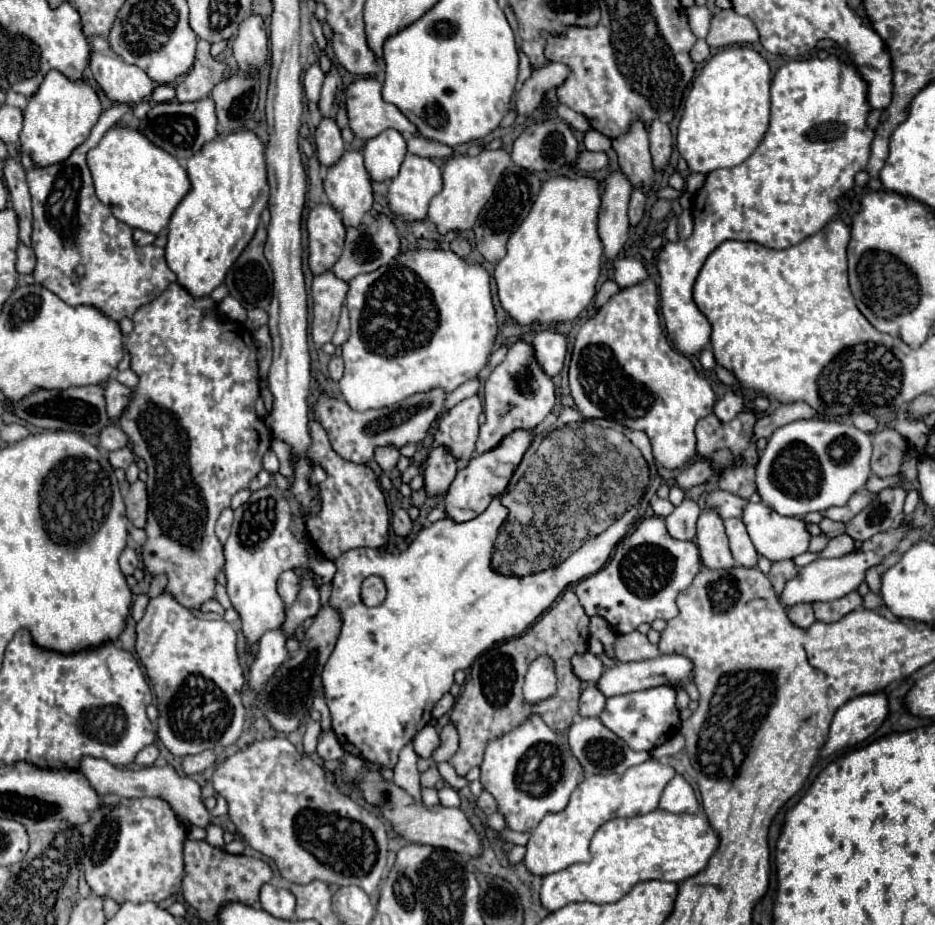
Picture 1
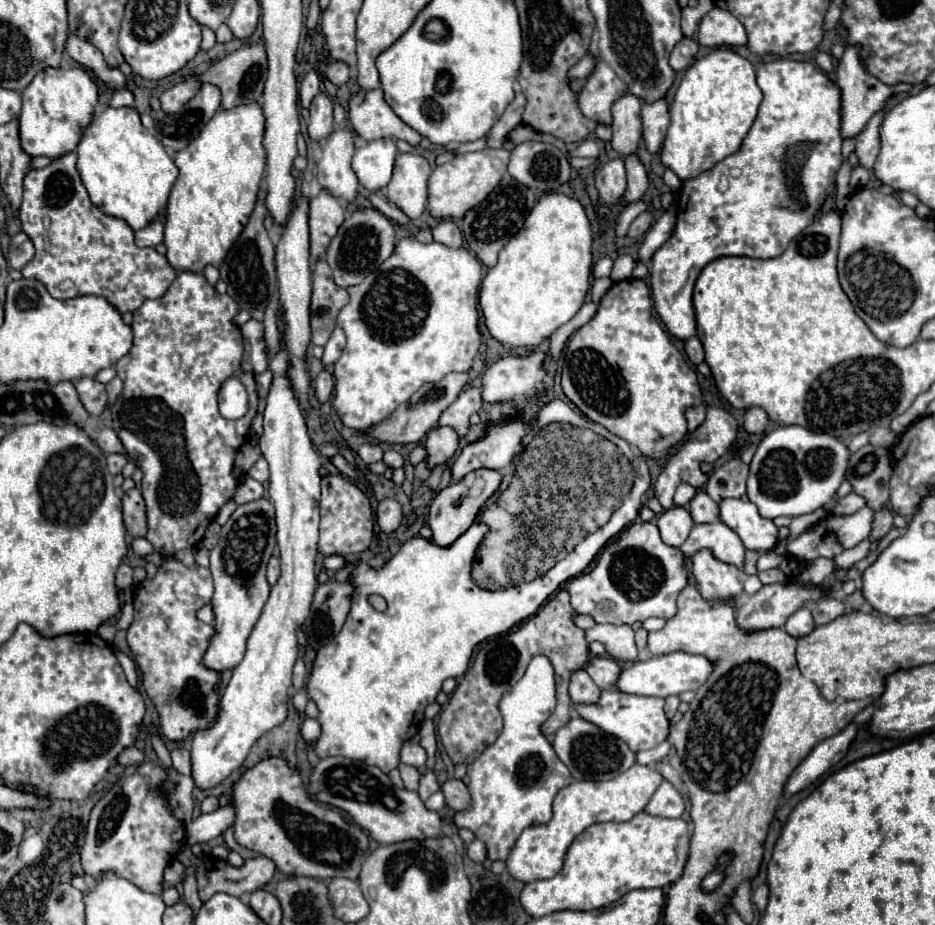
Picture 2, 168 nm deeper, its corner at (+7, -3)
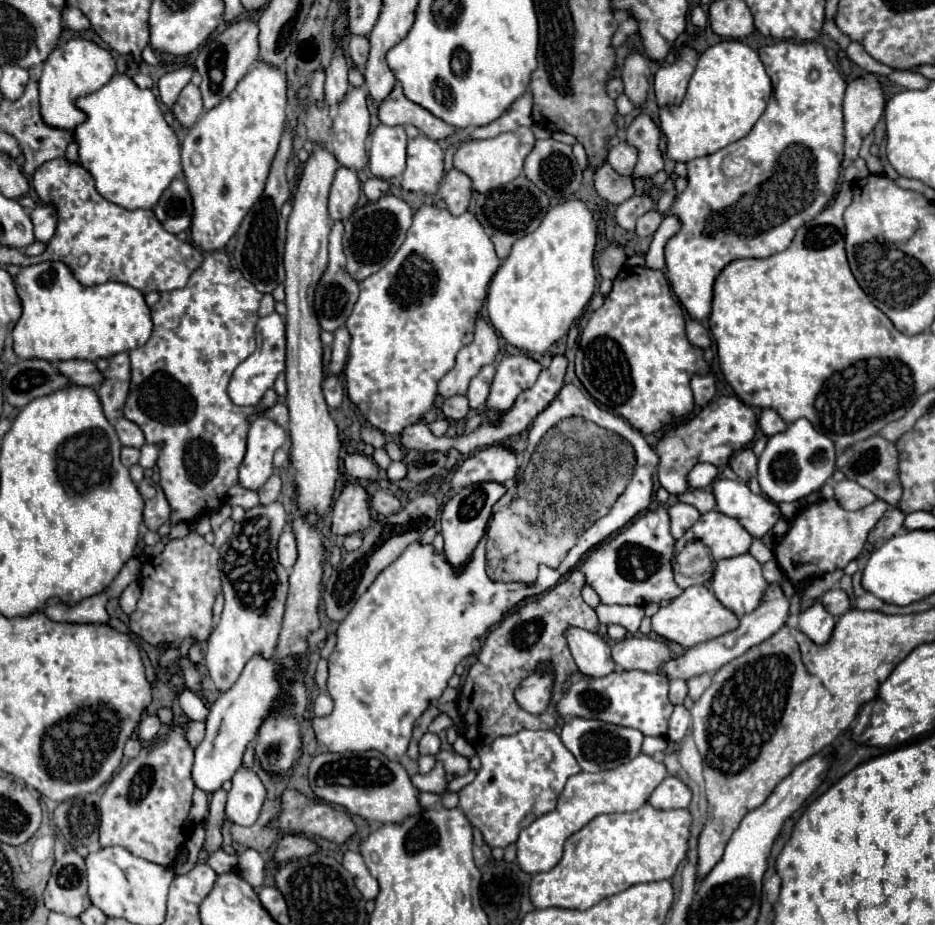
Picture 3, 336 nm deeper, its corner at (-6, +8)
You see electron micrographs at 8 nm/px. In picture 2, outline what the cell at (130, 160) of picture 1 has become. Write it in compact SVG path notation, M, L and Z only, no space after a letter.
M105 107L103 113L93 115L91 123L87 125L77 145L77 169L89 193L91 203L99 207L103 213L127 221L127 225L133 231L147 227L165 209L173 183L179 175L173 159L165 153L159 139L141 125L141 119L135 107L119 107L119 109Z

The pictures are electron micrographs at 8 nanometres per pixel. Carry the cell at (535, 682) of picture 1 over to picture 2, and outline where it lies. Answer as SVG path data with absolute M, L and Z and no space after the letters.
M547 657L531 659L525 675L511 687L511 693L499 701L505 727L499 739L489 745L469 767L471 803L465 811L457 811L453 823L467 827L487 847L491 861L505 861L523 829L541 825L551 819L551 803L555 793L567 787L573 777L569 769L555 757L551 743L541 735L541 723L555 709L555 673Z

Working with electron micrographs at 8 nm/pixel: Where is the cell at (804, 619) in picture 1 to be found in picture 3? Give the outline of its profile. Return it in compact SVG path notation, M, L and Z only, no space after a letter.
M812 602L806 610L800 612L800 630L812 638L816 644L824 644L828 642L830 634L832 634L832 628L834 628L836 620L834 616L830 616L822 602Z

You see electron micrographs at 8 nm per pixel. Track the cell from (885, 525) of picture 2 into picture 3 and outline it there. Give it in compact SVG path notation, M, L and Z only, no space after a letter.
M890 508L886 510L886 514L878 520L878 524L874 526L874 530L870 532L870 542L878 542L878 540L888 540L892 538L904 524L904 512L900 508Z

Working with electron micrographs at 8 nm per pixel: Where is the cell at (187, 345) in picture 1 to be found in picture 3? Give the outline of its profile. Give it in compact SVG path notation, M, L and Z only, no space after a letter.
M218 250L212 252L204 258L204 262L200 264L200 268L196 268L190 274L190 280L184 288L180 290L170 290L170 292L162 292L160 300L152 306L152 322L154 322L154 330L150 340L144 346L138 346L130 352L130 360L132 360L132 386L130 386L130 394L124 406L124 418L132 420L134 424L140 426L140 430L146 436L146 442L158 448L158 468L160 468L160 486L168 498L168 504L172 508L172 516L170 516L170 524L178 524L178 522L196 522L200 516L214 512L216 508L222 506L222 502L226 500L226 492L238 482L238 466L242 464L244 452L246 452L246 436L248 436L248 428L250 428L250 414L260 412L262 408L270 408L276 404L276 392L266 392L266 396L262 398L262 402L258 406L236 406L232 404L232 400L226 396L226 384L228 378L232 376L234 368L246 360L252 350L256 348L256 340L254 340L254 328L256 328L256 320L258 320L258 304L262 300L262 294L252 286L252 282L244 280L244 276L240 274L240 270L232 270L230 268L230 260L228 256Z

